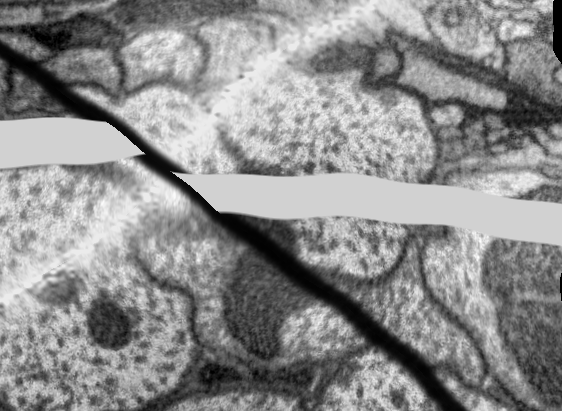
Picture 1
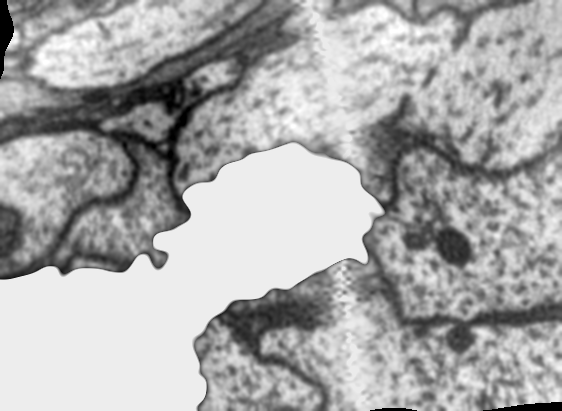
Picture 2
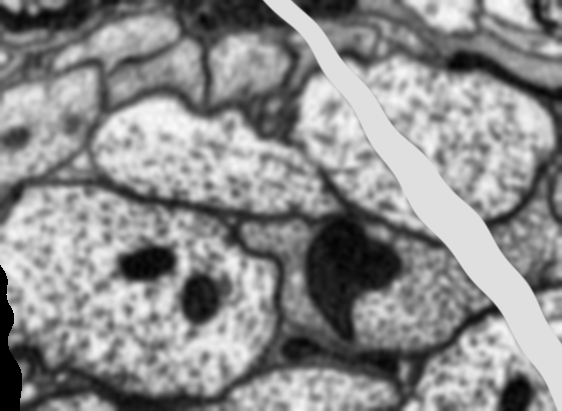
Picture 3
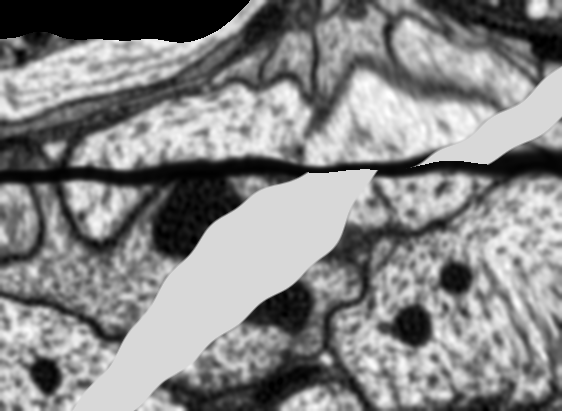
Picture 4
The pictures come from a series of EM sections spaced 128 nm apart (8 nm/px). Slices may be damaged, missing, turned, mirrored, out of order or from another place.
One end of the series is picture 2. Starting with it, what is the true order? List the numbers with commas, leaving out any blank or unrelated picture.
2, 4, 3, 1

